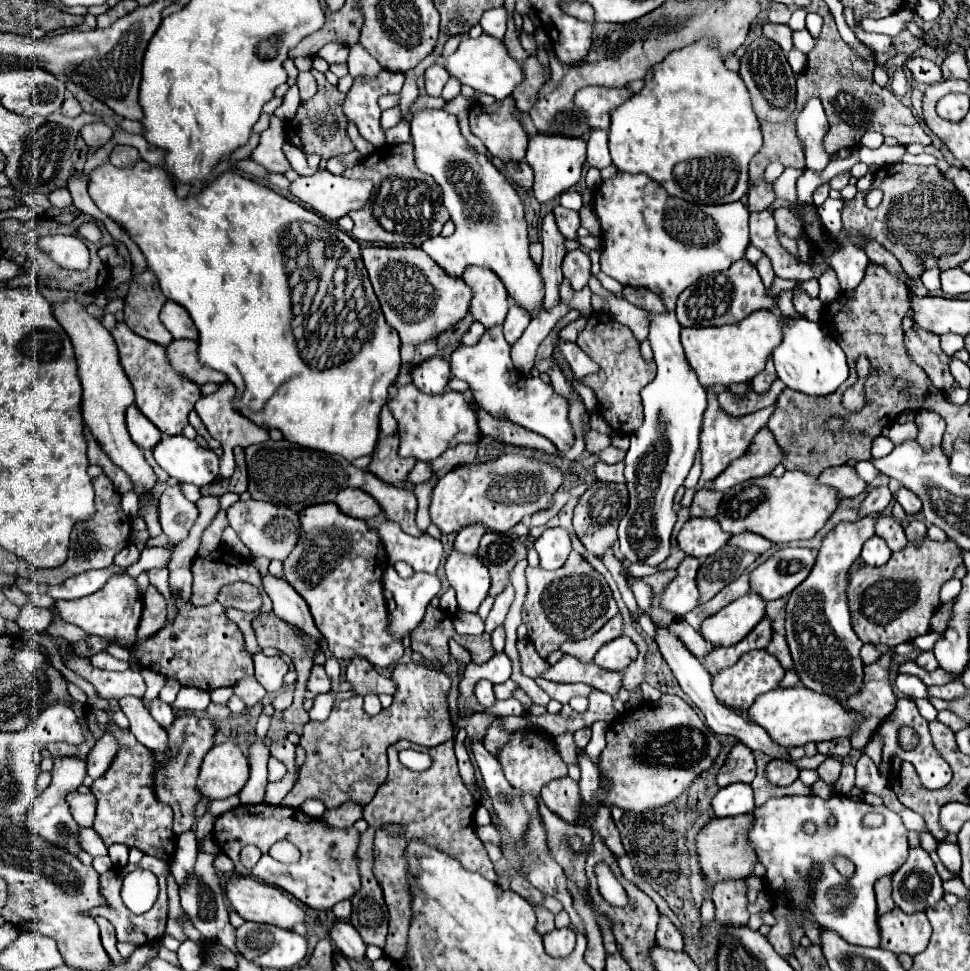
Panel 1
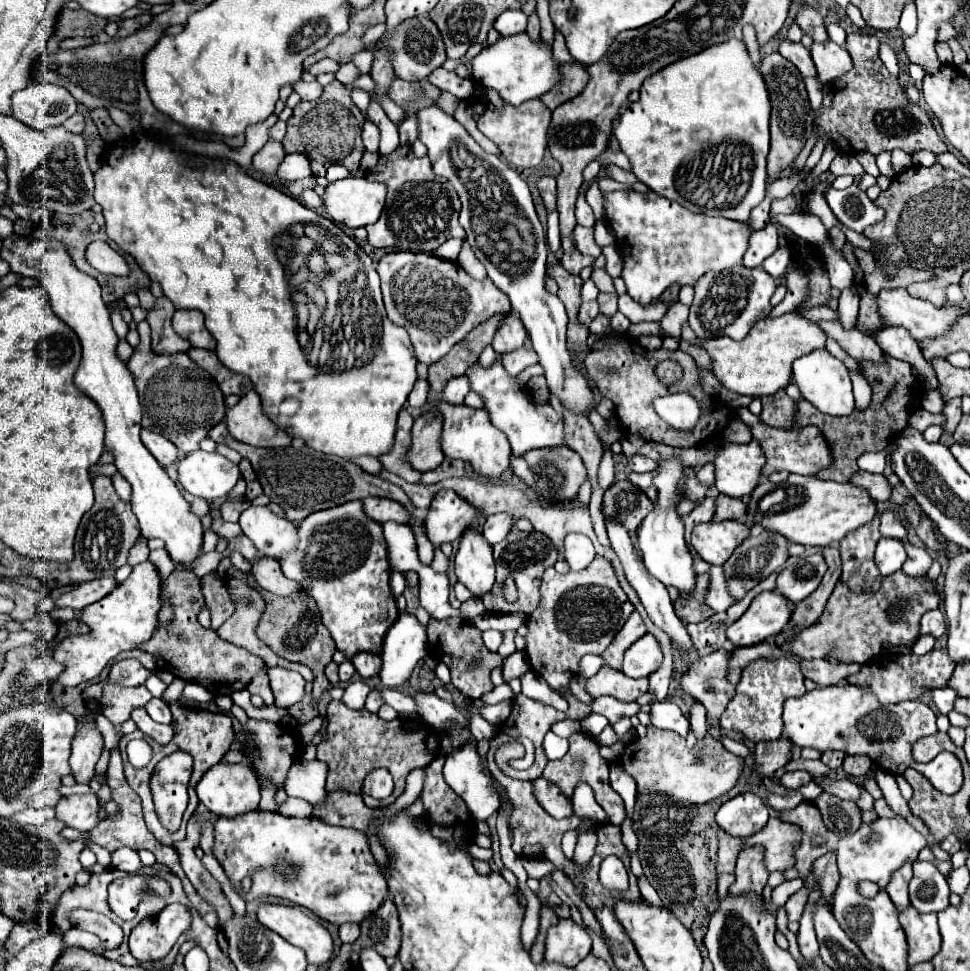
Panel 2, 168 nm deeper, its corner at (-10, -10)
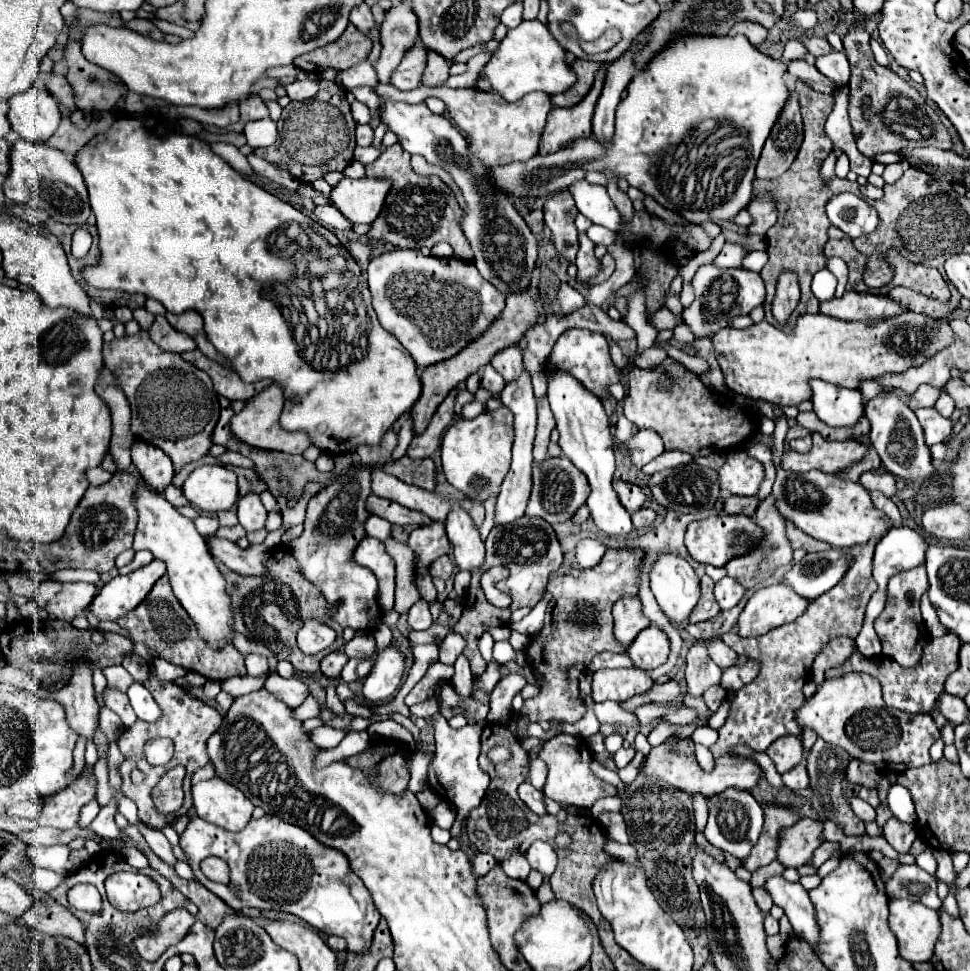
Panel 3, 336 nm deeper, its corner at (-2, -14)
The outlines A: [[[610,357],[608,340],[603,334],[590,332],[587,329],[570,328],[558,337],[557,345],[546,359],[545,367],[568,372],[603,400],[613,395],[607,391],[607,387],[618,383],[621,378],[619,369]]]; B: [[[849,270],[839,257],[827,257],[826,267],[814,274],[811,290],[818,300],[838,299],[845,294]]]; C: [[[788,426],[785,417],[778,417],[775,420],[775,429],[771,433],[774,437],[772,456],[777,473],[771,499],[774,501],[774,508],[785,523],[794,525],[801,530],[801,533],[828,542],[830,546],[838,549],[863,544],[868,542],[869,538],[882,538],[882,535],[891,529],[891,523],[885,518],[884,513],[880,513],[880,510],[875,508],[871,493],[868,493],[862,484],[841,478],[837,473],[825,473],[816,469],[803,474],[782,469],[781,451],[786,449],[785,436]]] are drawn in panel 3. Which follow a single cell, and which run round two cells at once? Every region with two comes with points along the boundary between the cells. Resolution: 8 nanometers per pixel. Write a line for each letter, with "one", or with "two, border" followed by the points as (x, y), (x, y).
A: one
B: two, border (825, 268), (836, 279), (835, 296)
C: one

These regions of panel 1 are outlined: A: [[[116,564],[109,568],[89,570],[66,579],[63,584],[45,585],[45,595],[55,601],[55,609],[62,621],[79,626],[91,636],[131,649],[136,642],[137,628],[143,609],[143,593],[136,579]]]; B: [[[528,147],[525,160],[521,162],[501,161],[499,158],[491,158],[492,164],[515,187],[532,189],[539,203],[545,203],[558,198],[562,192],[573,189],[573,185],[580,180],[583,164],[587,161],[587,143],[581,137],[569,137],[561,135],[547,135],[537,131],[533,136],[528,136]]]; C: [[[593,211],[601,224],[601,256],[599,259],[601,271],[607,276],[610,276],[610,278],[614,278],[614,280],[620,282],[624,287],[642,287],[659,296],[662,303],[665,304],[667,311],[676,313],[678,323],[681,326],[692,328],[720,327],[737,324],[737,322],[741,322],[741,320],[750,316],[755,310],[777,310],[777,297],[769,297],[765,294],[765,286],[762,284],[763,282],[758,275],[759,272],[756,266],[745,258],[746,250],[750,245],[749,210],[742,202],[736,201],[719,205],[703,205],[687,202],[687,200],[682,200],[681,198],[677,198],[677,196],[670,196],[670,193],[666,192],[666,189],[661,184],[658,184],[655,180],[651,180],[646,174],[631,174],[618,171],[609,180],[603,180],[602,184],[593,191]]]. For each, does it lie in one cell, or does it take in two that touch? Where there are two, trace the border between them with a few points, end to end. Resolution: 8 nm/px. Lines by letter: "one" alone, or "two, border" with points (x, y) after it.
A: two, border (124, 573), (115, 574), (96, 591), (84, 597), (61, 598), (55, 601)
B: two, border (525, 160), (533, 175), (531, 188)
C: two, border (744, 258), (736, 260), (724, 271), (713, 271), (692, 283), (677, 298), (675, 311)

